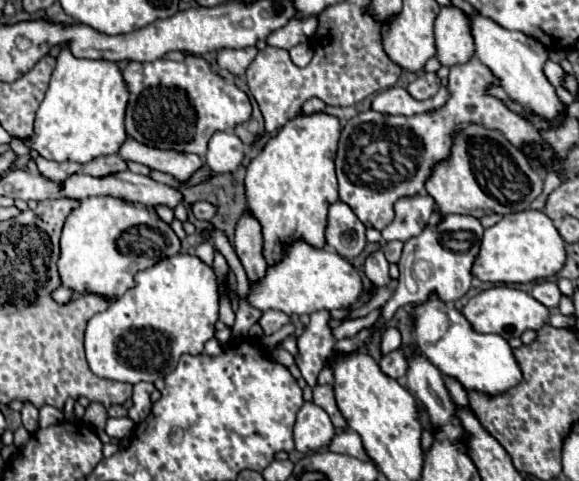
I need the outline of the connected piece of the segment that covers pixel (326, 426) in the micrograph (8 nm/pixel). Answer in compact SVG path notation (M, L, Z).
M306 402L294 424L294 442L298 452L312 452L322 446L328 446L332 436L336 434L330 416L316 406L314 402Z

